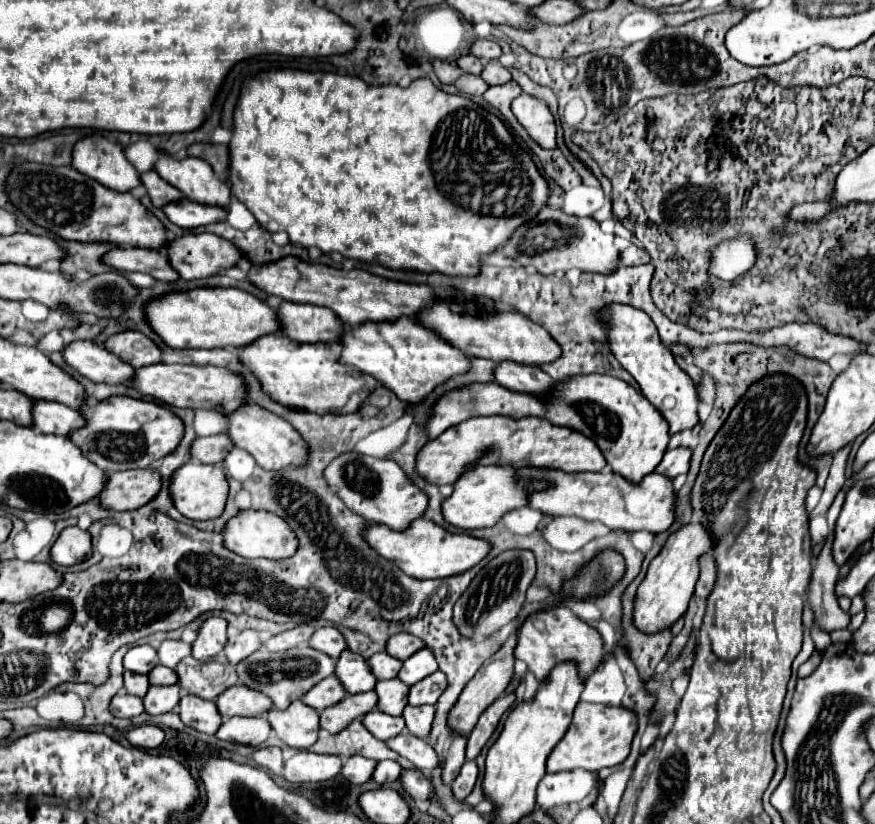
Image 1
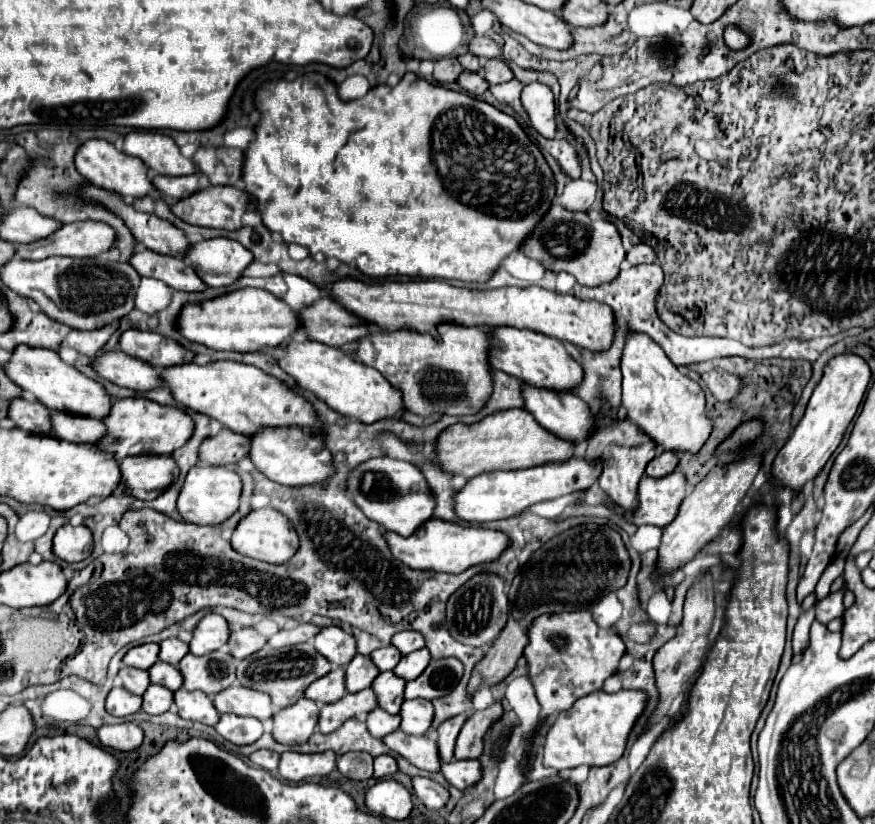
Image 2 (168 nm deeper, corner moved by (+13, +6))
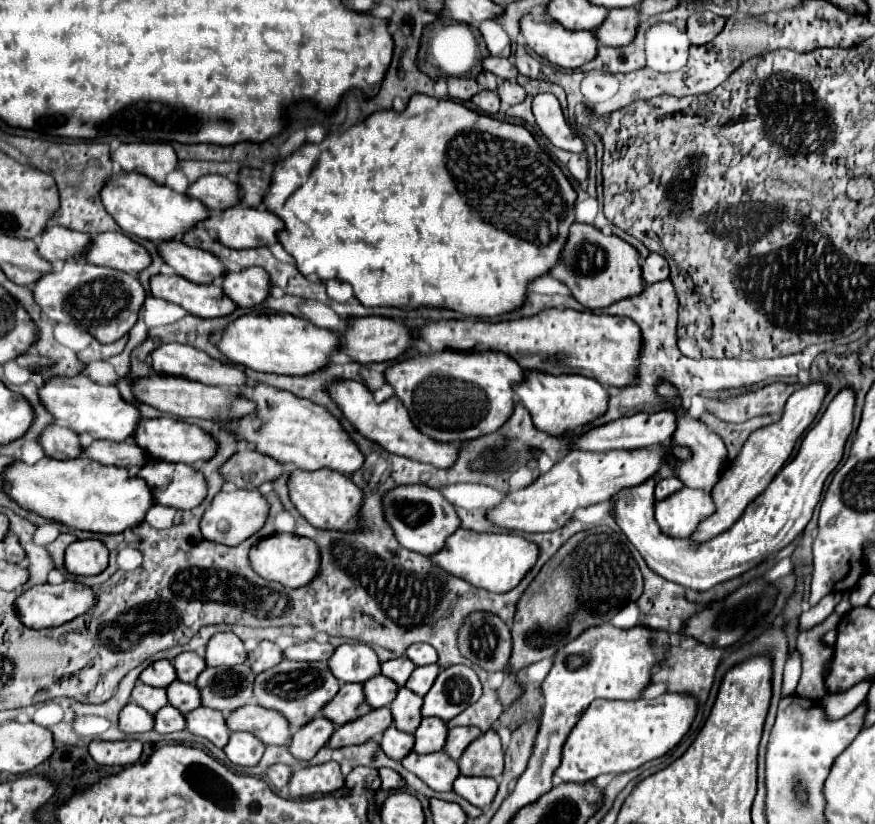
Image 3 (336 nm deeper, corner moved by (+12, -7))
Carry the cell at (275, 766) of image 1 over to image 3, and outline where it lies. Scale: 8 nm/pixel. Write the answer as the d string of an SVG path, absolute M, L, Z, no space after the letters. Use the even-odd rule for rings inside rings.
M275 763L275 765L271 765L271 767L265 771L265 779L267 779L275 789L283 789L283 787L289 783L291 775L293 775L293 767L289 767L289 765L285 765L285 763Z

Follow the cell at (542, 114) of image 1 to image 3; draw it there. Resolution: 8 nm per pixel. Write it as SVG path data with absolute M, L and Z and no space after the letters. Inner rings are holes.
M551 93L537 95L533 99L533 115L537 119L537 125L539 125L541 133L555 147L565 149L565 151L573 151L573 153L583 153L585 151L583 139L567 123L555 95L551 95Z

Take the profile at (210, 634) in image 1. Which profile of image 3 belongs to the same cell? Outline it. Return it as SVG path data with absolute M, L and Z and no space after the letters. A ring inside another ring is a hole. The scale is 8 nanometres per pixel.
M217 633L207 643L207 665L219 667L219 665L239 665L247 659L247 649L243 641L233 633Z

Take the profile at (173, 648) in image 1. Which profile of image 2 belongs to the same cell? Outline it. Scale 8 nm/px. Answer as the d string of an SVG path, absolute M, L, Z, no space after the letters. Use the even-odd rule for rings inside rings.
M168 638L160 642L160 652L158 652L158 660L168 662L168 664L178 664L178 660L182 660L182 656L188 654L188 644L178 640L178 638Z

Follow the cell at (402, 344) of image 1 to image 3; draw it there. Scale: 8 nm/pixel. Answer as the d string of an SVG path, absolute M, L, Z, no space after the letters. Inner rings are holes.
M423 353L387 369L387 383L403 401L411 421L437 441L463 443L493 433L515 411L513 385L523 383L523 369L503 353Z

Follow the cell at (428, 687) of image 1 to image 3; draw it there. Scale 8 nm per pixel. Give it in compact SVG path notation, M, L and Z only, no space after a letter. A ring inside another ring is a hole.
M453 665L439 673L435 685L423 697L423 717L451 721L481 697L481 681L467 665Z

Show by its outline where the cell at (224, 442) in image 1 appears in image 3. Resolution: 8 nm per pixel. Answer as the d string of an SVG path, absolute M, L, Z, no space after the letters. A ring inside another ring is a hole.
M243 449L223 465L221 473L239 489L255 489L267 481L279 479L283 475L283 465L273 457Z

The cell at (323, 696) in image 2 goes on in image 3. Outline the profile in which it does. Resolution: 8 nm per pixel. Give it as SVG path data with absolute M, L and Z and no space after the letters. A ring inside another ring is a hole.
M345 683L339 689L339 697L335 697L335 701L331 701L331 705L327 705L327 709L323 709L323 715L329 721L333 721L335 727L341 727L349 721L355 721L355 719L371 713L371 711L373 711L373 707L365 699L363 685Z

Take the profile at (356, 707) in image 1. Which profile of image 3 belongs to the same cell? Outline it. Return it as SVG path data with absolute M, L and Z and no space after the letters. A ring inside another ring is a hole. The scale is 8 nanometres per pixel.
M389 707L373 709L367 717L361 717L359 721L351 721L351 723L339 727L327 745L331 749L339 749L339 747L347 747L347 745L367 743L369 739L381 735L383 729L391 727L391 723L393 723L393 715L391 715Z

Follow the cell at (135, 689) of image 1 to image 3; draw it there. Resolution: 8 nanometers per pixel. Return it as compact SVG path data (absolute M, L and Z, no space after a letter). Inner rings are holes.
M145 683L135 685L133 695L131 695L133 703L139 703L143 709L147 709L151 715L155 715L159 709L163 709L165 705L169 705L167 699L167 691L159 689L159 687L151 687Z

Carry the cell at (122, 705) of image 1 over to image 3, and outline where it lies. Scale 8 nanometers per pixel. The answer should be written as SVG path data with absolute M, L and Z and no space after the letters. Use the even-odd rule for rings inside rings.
M129 703L123 713L119 715L119 729L123 733L147 733L155 725L155 719L151 713L147 713L143 707Z

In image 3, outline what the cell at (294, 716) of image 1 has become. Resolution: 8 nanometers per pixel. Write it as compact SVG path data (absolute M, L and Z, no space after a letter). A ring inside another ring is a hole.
M319 715L315 717L315 721L311 721L311 725L305 725L291 737L289 751L301 761L309 761L317 755L321 747L327 745L333 731L335 731L335 725L327 717Z

